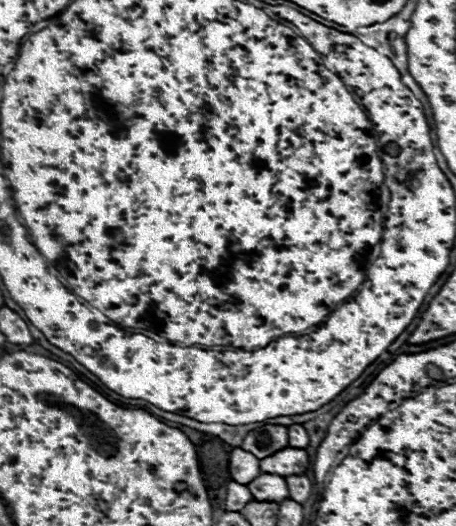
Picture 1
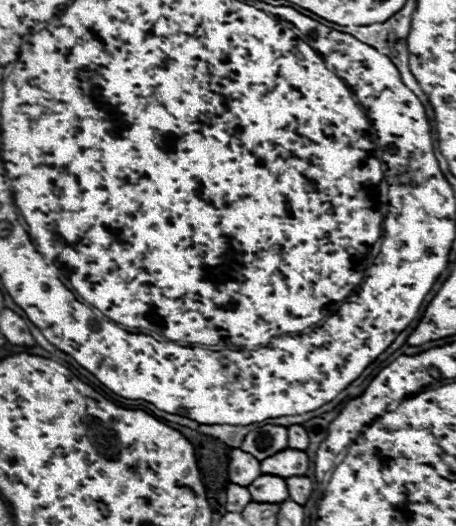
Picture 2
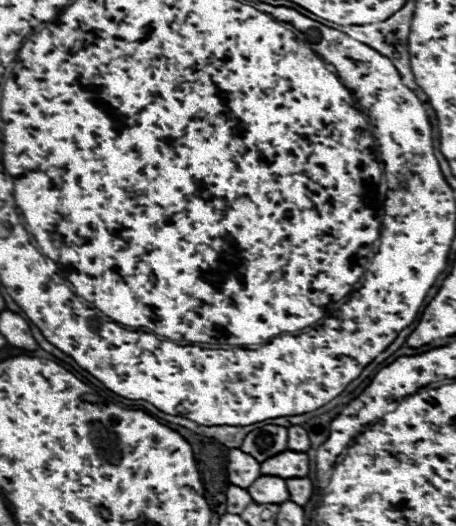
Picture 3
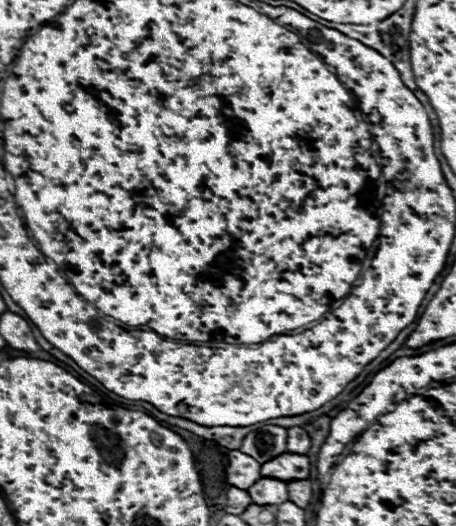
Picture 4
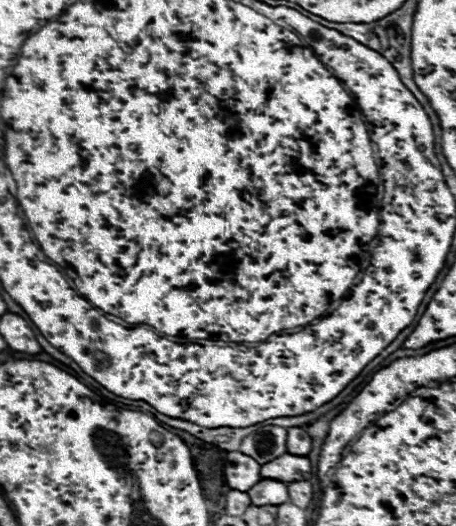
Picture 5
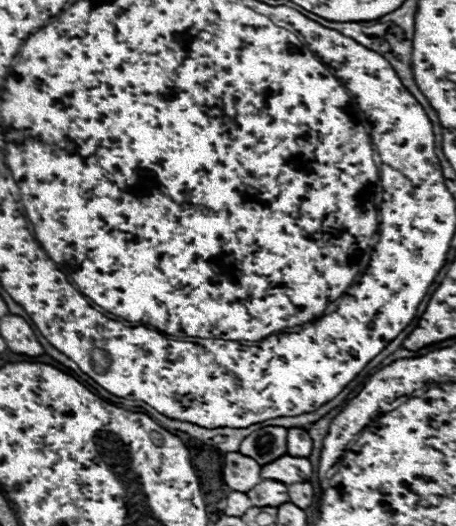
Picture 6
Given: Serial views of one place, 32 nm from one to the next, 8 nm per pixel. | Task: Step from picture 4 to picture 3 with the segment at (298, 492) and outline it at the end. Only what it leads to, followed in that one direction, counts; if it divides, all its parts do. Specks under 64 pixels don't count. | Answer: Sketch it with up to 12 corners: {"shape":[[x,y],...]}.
{"shape":[[308,478],[286,480],[290,500],[306,506],[312,496]]}

